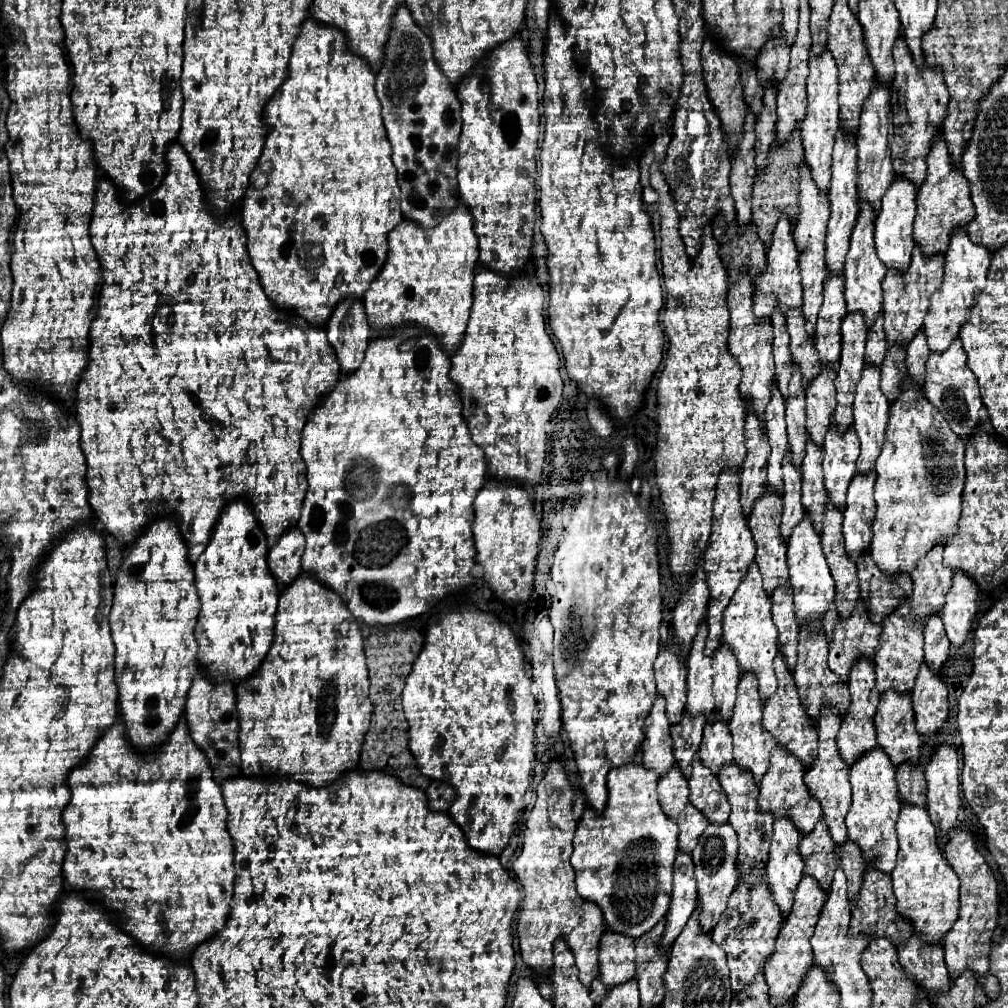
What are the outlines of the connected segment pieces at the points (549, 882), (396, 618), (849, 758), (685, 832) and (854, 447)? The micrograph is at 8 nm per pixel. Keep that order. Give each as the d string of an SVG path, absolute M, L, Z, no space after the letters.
M551 761L545 779L537 787L537 801L527 819L525 843L521 855L513 863L513 871L523 887L523 901L519 905L517 933L519 951L529 969L537 975L547 975L553 971L553 943L557 937L567 941L573 951L575 965L579 969L579 979L591 991L591 981L599 975L599 939L605 931L605 921L601 909L593 903L583 903L575 891L575 871L569 863L573 851L573 789L569 777L563 771L561 761Z
M405 325L395 329L389 337L373 339L365 351L361 367L351 375L341 375L335 389L329 395L325 395L325 401L309 415L301 439L301 457L307 465L309 481L309 489L301 509L301 519L297 523L297 527L301 527L301 533L307 539L305 551L301 555L301 567L303 571L313 571L313 575L317 575L317 579L321 579L321 583L325 583L327 587L333 587L333 591L341 595L343 603L349 607L349 611L359 623L367 627L399 625L421 617L447 595L461 593L475 585L475 579L471 575L471 569L475 565L475 543L471 533L471 525L475 519L473 501L485 485L487 465L481 447L473 447L469 429L463 421L461 399L455 391L455 385L449 379L449 357L433 335L427 335L419 327Z
M859 659L855 663L851 677L849 677L849 691L851 691L851 707L849 707L849 713L843 719L839 735L837 735L837 749L839 749L841 759L845 759L845 763L849 763L849 767L851 767L853 759L857 759L857 755L863 755L865 751L871 751L873 747L877 747L873 717L877 713L881 695L875 687L875 665L869 659Z
M671 767L669 773L659 779L657 791L661 809L679 825L679 849L691 853L707 827L707 819L689 803L687 779L679 767Z
M831 425L825 435L825 459L823 459L823 473L825 473L825 489L827 501L833 503L837 509L845 509L845 495L851 479L855 477L855 461L859 457L859 439L853 429L845 435L837 433L837 427Z

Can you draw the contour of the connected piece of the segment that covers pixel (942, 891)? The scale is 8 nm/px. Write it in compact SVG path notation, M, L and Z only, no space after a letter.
M901 805L899 821L899 855L897 867L891 873L893 893L897 899L897 913L903 915L915 929L915 933L929 945L943 943L943 937L953 927L959 915L959 879L945 861L935 827L927 809L915 805Z

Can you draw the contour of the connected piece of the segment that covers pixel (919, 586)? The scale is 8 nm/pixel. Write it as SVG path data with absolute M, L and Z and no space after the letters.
M937 545L921 559L917 569L911 573L913 595L911 595L911 615L921 619L921 625L929 615L941 613L945 605L945 595L949 593L953 571L943 565L943 547Z

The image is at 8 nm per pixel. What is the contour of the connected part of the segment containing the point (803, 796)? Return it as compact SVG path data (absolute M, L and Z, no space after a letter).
M777 745L773 749L773 755L771 755L771 767L769 767L769 771L765 773L765 777L759 785L761 787L759 807L761 807L761 811L769 811L773 815L773 819L789 817L795 823L797 831L801 835L807 835L807 833L813 831L813 827L821 819L821 805L807 791L807 787L803 783L803 773L805 771L803 771L803 765L799 763L799 759L793 757L791 753L787 753L785 747Z

